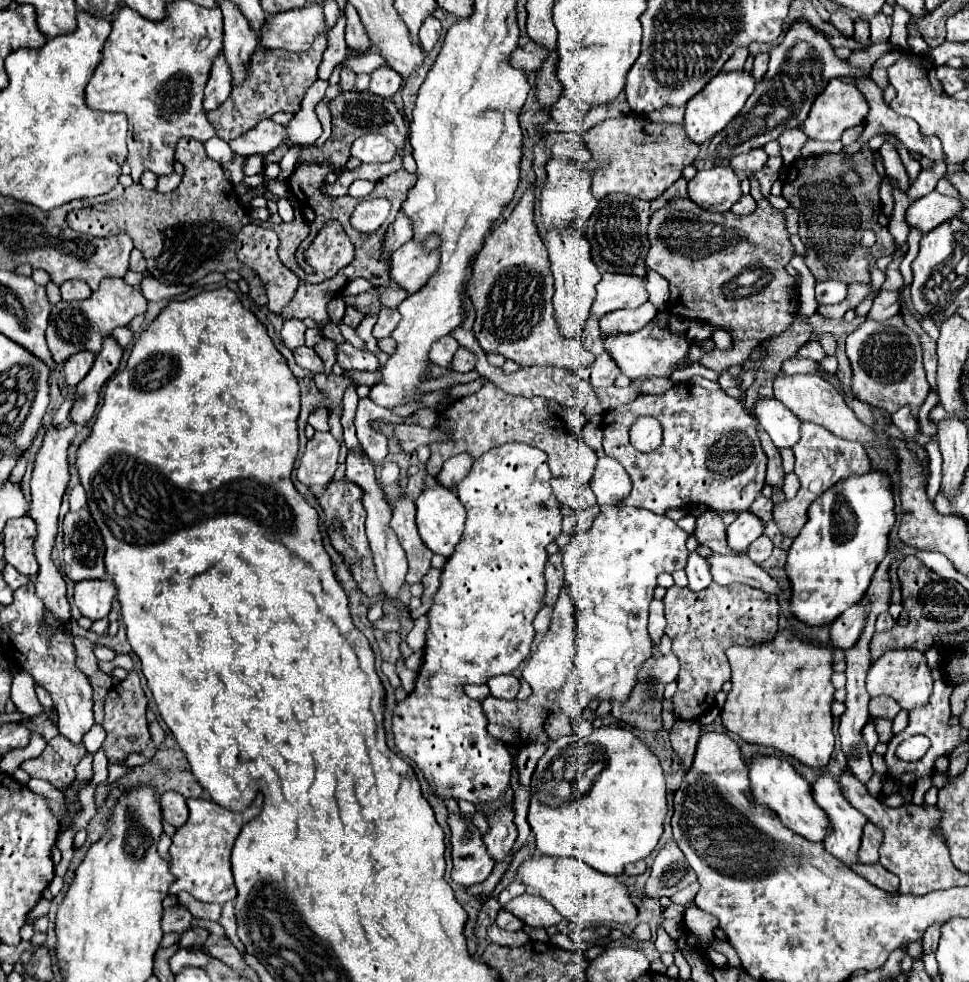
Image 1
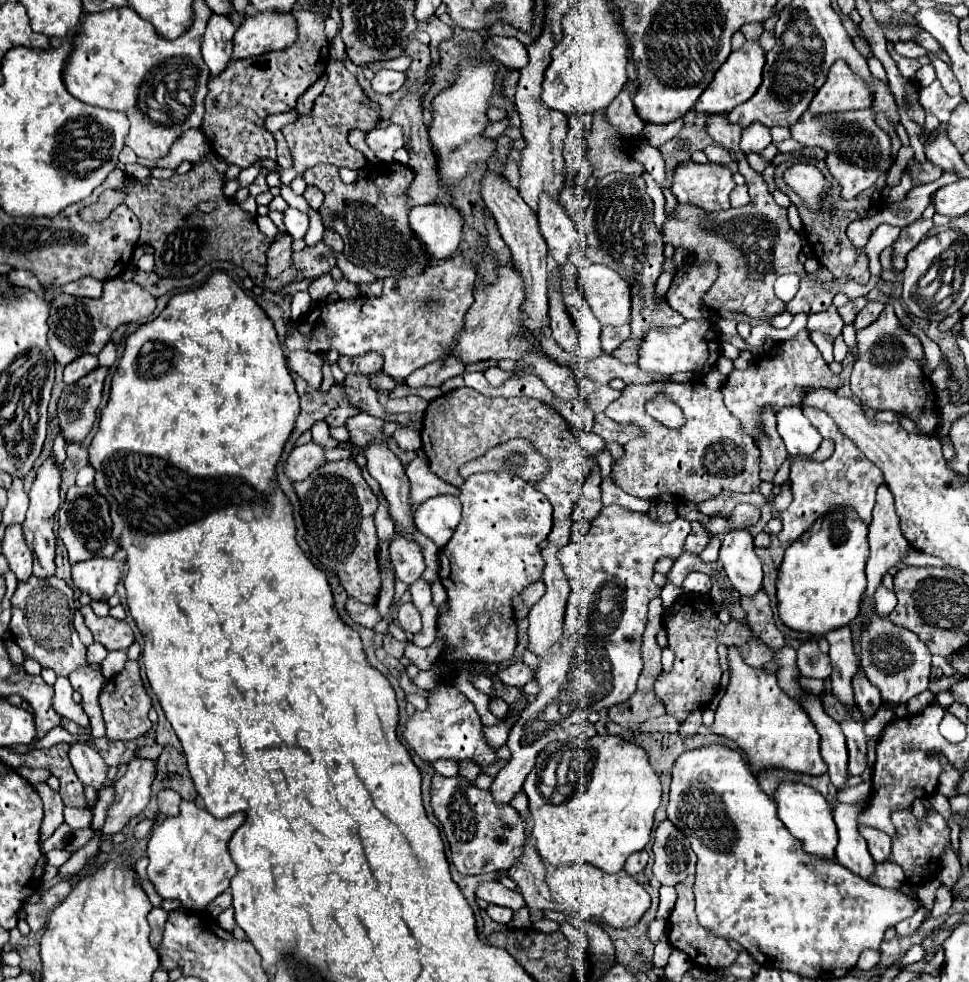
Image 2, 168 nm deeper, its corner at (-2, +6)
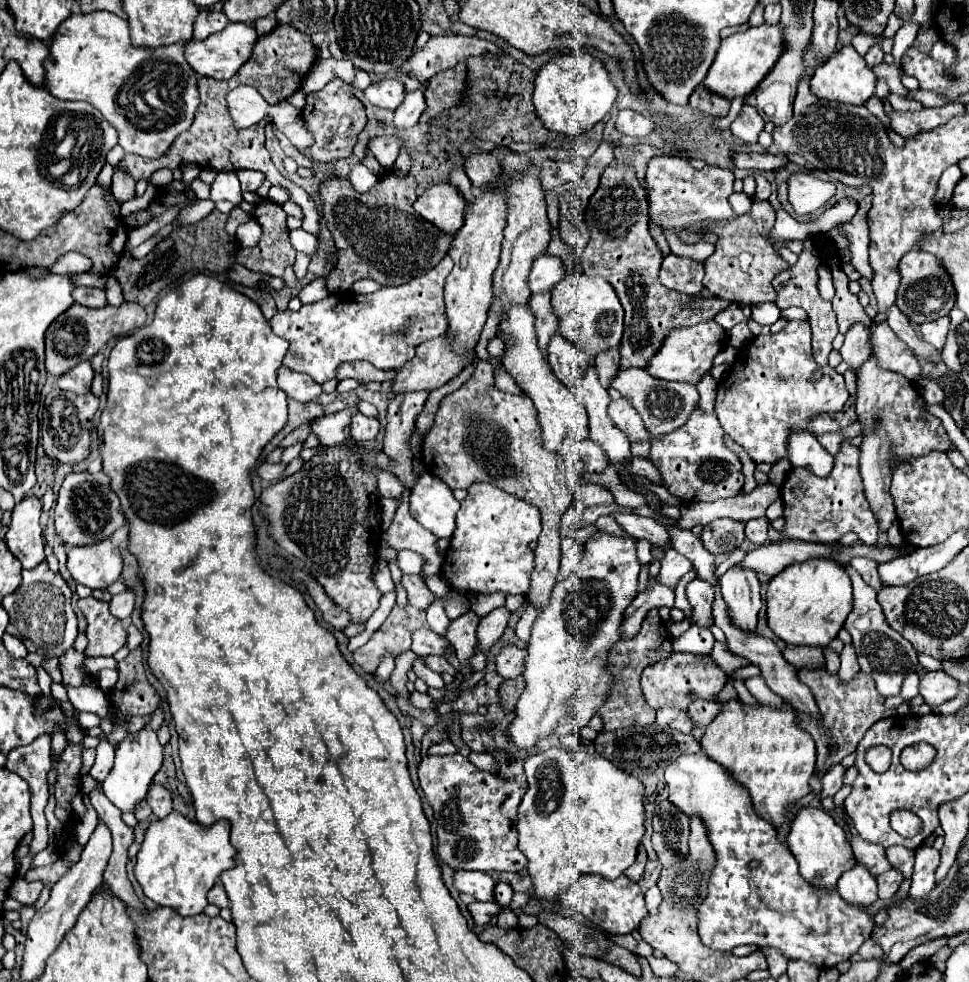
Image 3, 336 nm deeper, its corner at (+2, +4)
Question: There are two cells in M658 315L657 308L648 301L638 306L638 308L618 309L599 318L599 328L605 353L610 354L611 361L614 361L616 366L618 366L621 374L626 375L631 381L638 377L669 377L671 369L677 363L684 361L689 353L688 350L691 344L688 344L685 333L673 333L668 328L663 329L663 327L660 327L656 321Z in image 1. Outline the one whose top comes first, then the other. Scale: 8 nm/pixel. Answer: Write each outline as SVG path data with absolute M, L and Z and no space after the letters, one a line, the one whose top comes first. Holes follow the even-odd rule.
M650 301L641 304L638 308L618 309L609 314L604 314L602 318L599 318L601 336L606 337L608 334L638 332L652 319L656 319L658 315L657 308Z
M656 319L646 324L638 332L608 334L602 337L605 353L610 354L621 374L634 381L638 377L669 377L671 369L686 359L691 344L688 344L685 333L673 333L663 329Z

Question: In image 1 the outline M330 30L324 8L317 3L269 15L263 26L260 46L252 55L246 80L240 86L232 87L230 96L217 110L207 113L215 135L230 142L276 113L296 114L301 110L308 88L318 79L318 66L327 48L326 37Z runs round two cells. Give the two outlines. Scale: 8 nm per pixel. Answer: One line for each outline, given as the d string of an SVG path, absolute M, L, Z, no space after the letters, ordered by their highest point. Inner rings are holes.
M317 3L310 4L269 15L263 26L260 46L266 49L303 52L311 47L317 36L327 37L330 30L323 6Z
M324 35L316 37L316 41L303 52L290 52L282 49L266 49L257 47L250 61L250 67L247 71L247 78L240 86L232 87L231 94L217 110L207 113L208 120L215 129L215 135L225 142L230 142L239 136L246 134L251 128L254 128L258 122L271 119L279 112L296 114L304 103L306 92L318 79L318 66L322 62L322 55L327 48L327 38Z

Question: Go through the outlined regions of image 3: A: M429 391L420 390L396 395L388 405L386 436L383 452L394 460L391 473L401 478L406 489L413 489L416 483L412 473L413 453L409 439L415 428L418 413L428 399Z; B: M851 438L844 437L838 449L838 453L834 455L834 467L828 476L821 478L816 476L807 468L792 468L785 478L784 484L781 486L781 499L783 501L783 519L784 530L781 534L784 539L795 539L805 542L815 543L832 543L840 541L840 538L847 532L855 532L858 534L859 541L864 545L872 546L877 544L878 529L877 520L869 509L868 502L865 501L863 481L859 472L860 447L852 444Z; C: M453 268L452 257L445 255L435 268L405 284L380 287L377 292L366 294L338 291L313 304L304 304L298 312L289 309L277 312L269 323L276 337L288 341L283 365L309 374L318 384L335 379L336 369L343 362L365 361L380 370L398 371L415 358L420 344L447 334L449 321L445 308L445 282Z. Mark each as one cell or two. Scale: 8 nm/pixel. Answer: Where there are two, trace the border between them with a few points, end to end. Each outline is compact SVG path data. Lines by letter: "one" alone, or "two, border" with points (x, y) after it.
A: one
B: one
C: one

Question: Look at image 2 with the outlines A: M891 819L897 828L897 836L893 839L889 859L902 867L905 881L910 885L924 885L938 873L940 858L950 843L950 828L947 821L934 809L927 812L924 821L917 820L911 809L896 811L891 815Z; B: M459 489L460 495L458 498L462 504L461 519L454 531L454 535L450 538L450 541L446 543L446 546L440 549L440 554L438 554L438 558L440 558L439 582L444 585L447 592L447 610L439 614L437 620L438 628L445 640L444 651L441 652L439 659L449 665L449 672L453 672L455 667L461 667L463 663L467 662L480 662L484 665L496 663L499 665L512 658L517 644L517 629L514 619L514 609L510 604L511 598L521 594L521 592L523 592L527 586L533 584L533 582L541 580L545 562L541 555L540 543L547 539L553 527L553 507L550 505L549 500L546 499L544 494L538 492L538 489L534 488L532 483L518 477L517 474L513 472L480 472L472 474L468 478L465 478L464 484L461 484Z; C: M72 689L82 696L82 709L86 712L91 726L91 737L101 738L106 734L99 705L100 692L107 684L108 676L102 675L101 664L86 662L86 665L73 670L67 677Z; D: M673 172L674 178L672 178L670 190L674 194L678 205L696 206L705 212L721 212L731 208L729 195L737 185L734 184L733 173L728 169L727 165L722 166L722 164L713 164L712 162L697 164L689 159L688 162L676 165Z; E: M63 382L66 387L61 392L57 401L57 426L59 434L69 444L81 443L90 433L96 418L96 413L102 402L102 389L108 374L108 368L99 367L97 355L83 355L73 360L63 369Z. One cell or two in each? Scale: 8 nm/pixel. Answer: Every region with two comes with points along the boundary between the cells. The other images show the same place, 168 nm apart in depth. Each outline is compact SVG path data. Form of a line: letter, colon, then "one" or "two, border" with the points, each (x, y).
A: one
B: one
C: one
D: one
E: two, border (99, 367), (89, 371), (73, 383), (66, 385)

